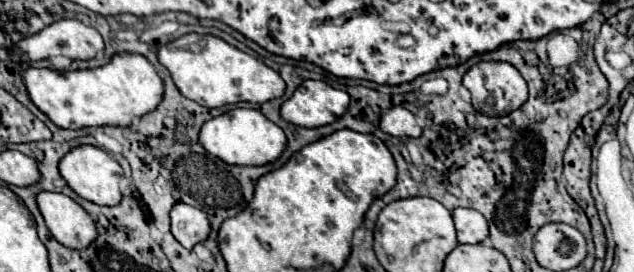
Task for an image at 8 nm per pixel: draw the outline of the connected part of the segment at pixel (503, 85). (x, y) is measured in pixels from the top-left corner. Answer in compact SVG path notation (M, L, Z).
M479 62L467 70L467 74L463 76L463 84L471 92L475 110L487 116L505 116L527 100L527 82L509 62Z

